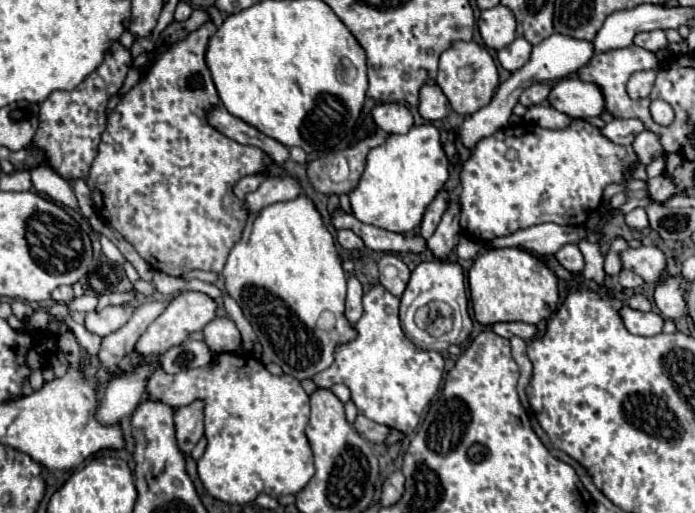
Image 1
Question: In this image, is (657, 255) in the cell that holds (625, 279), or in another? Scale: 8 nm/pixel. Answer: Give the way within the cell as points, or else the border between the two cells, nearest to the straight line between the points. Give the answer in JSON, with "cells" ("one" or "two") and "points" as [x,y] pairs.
{"cells":"two","points":[[623,269],[635,272],[636,274],[638,274],[638,276],[641,276],[645,280],[645,282]]}

